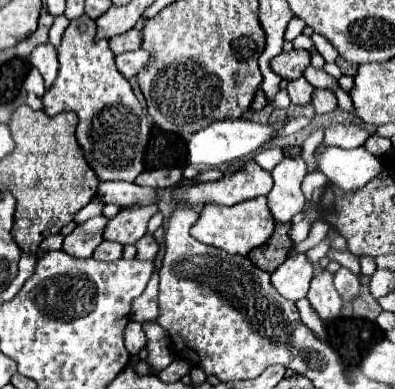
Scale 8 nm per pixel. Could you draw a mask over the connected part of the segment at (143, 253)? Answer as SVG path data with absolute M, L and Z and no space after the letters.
M144 236L136 242L136 258L138 260L154 260L158 252L158 244L154 242L154 236Z

